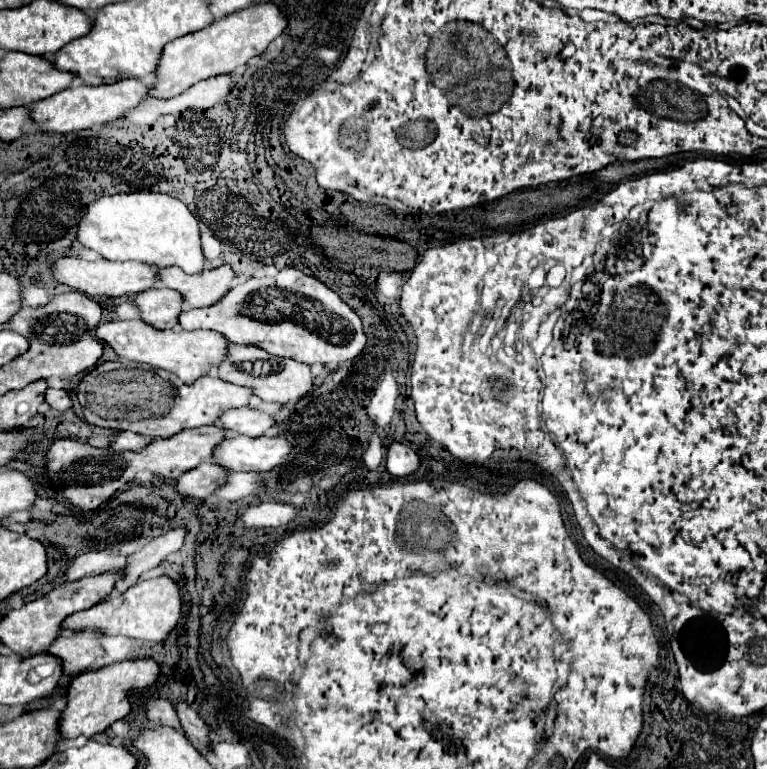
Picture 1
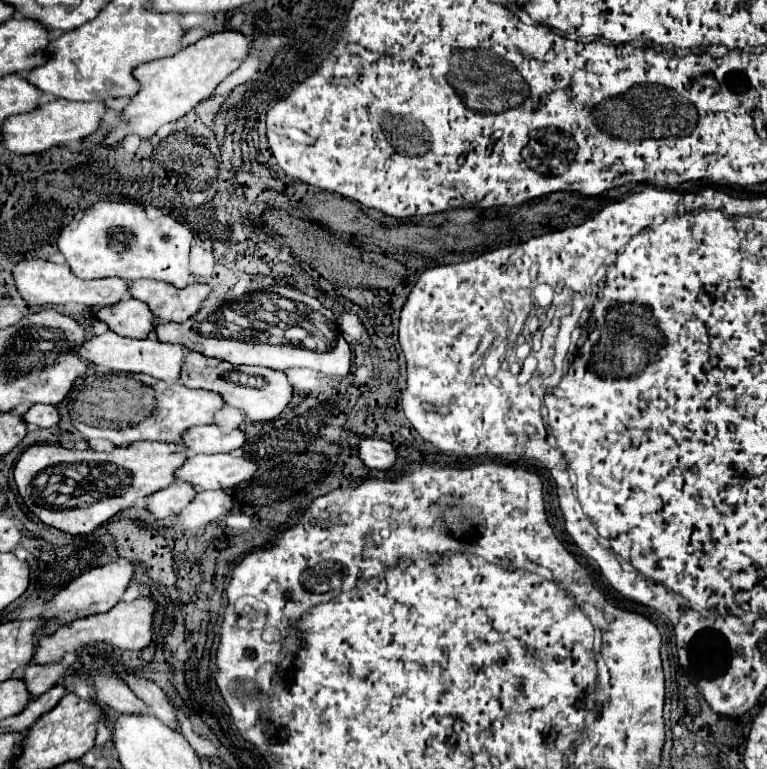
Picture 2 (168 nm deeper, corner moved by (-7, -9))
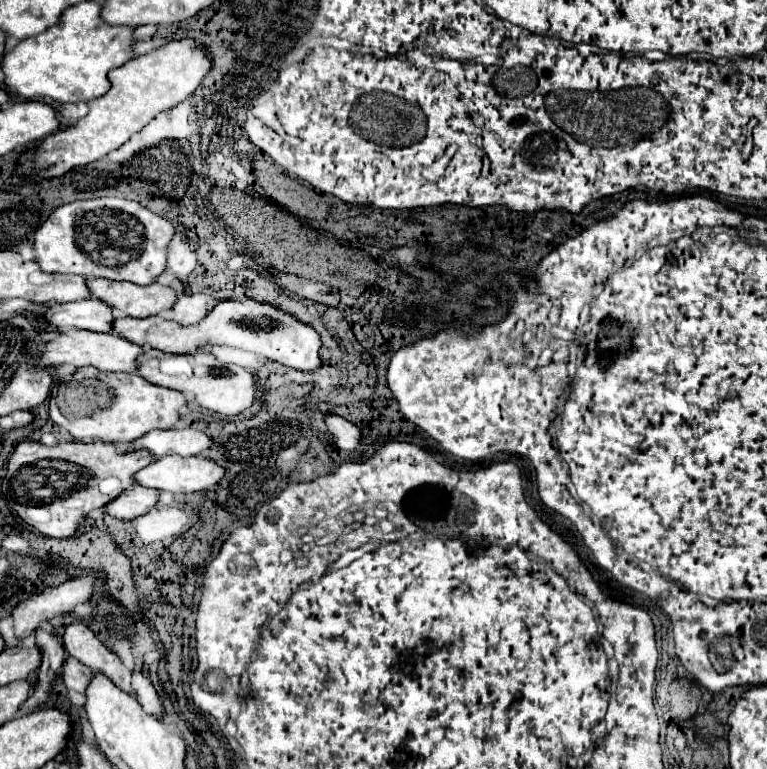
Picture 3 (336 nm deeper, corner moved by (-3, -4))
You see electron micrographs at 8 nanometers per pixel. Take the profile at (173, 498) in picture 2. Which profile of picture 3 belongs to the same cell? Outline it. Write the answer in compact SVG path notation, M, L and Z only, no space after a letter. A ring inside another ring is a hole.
M133 485L131 489L123 491L119 497L109 501L103 507L103 511L107 515L115 517L115 519L129 521L129 519L145 515L149 509L153 509L155 507L155 499L157 499L157 491Z

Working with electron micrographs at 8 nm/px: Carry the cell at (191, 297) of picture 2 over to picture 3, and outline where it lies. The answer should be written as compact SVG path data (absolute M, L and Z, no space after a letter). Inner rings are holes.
M87 279L91 297L107 303L117 313L129 317L151 317L161 311L167 311L175 305L177 295L171 287L165 285L129 285L125 281L107 281L107 279Z

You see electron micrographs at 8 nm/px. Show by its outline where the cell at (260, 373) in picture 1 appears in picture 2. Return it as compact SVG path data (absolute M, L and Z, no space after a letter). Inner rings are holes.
M193 352L191 356L187 356L187 366L183 368L183 378L179 382L187 388L205 388L219 392L225 404L241 408L253 422L269 422L277 418L295 396L295 388L279 370L261 366L235 366L219 358L209 358L201 352Z

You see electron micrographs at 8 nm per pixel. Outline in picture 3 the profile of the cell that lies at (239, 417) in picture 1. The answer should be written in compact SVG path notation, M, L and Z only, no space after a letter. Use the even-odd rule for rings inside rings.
M185 427L185 429L167 429L167 431L151 431L139 439L135 439L131 445L121 447L123 453L137 451L137 449L147 449L155 459L165 457L165 455L181 455L181 457L191 457L207 451L211 447L211 439L195 429L195 427Z

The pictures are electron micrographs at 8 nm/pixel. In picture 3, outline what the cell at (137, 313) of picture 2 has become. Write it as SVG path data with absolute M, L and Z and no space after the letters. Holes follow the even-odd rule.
M83 299L83 301L73 301L73 303L51 305L41 313L41 319L57 329L75 327L75 329L87 329L87 331L97 331L97 333L109 333L111 321L115 317L111 309L103 305L103 301Z

